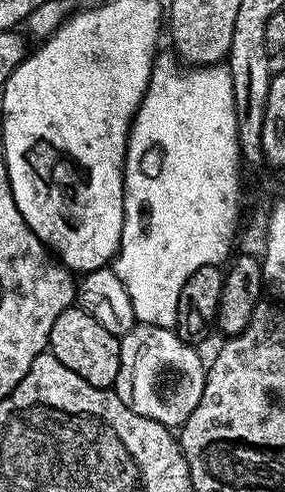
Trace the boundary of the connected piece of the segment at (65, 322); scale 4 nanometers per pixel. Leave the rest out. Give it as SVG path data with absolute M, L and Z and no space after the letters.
M73 307L62 311L58 319L54 319L54 327L48 336L48 349L74 375L82 375L86 383L99 389L112 389L116 383L120 366L120 338L115 337L98 319L94 319L84 309Z

